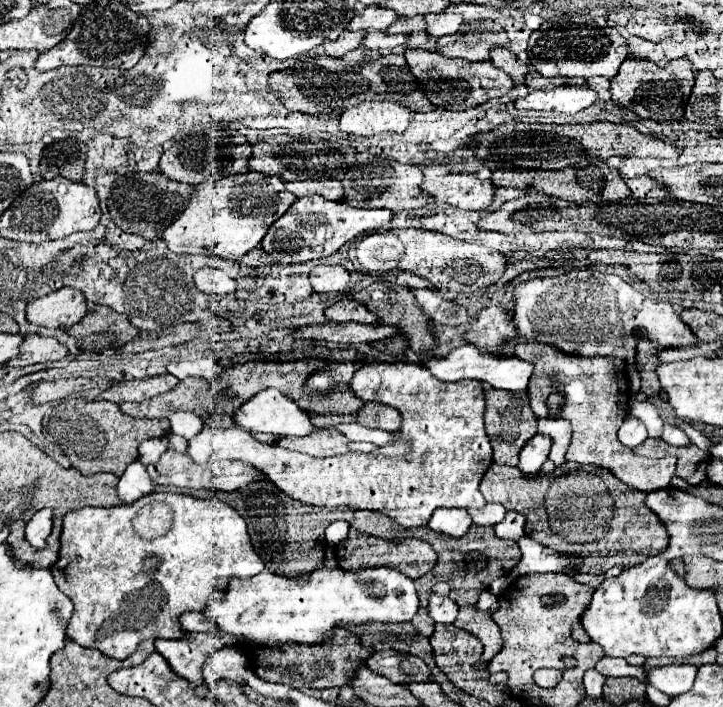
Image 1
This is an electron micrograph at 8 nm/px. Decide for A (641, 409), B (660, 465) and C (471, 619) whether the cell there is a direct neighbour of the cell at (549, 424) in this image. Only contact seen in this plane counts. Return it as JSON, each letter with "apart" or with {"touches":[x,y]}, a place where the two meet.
{"A":"apart","B":{"touches":[572,434]},"C":"apart"}

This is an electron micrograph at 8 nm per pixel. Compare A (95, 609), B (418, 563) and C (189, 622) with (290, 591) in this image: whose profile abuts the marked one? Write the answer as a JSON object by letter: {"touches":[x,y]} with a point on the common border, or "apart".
{"A":{"touches":[228,582]},"B":{"touches":[371,567]},"C":{"touches":[211,620]}}

